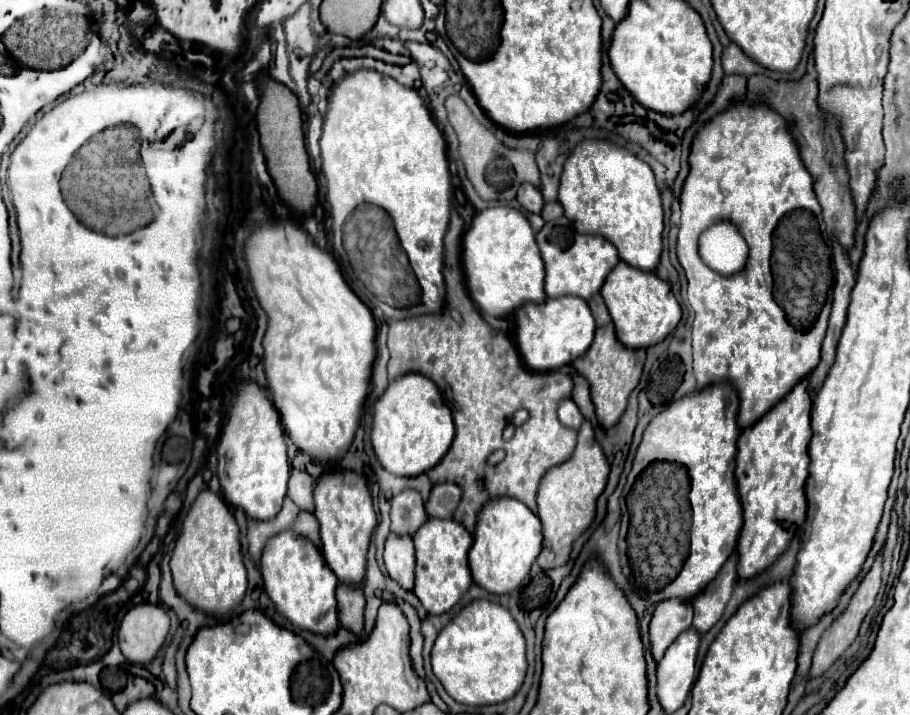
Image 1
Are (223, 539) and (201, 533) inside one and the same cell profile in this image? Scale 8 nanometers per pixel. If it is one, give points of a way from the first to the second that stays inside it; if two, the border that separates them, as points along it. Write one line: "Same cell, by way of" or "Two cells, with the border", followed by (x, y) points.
Same cell, by way of (212, 534)

